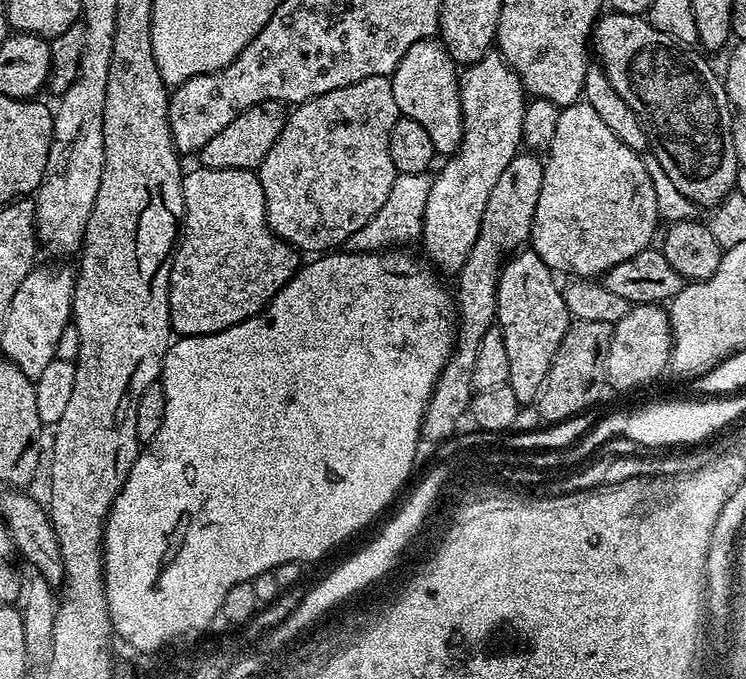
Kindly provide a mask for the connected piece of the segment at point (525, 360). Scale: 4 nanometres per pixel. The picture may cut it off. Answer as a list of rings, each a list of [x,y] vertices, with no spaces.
[[[521,250],[508,257],[500,269],[500,281],[496,287],[496,324],[506,342],[506,362],[510,362],[508,388],[514,390],[521,406],[533,403],[542,386],[542,378],[554,362],[554,353],[570,323],[568,307],[561,285],[551,268],[531,250]]]

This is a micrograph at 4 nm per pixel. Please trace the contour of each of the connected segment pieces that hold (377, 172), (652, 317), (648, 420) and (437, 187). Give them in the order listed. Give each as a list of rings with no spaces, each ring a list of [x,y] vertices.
[[[386,76],[362,78],[362,82],[354,82],[350,86],[330,90],[326,94],[307,100],[304,104],[295,105],[288,112],[288,120],[282,126],[282,134],[278,134],[278,142],[274,142],[274,146],[270,146],[270,154],[266,154],[266,158],[258,169],[262,182],[262,194],[266,198],[268,225],[274,235],[301,253],[312,252],[308,254],[328,254],[347,245],[348,239],[358,230],[362,230],[362,226],[366,226],[366,222],[370,222],[370,218],[374,218],[374,214],[378,214],[378,210],[382,210],[382,202],[386,202],[386,197],[390,195],[390,186],[394,186],[398,173],[394,162],[390,162],[390,130],[394,130],[394,122],[398,119],[401,119],[398,102],[394,102],[392,81]]]
[[[638,304],[629,307],[628,313],[613,327],[612,337],[610,338],[610,354],[606,354],[606,384],[609,389],[617,388],[620,392],[628,392],[631,388],[640,388],[643,384],[648,384],[651,380],[656,380],[663,374],[664,368],[669,367],[672,359],[672,319],[668,316],[668,308],[659,304]]]
[[[693,398],[694,400],[668,400],[665,404],[648,404],[645,408],[636,408],[633,412],[612,412],[609,416],[604,416],[596,425],[592,428],[592,433],[590,434],[591,444],[600,444],[600,440],[613,440],[620,442],[620,439],[629,440],[632,444],[645,444],[648,448],[660,448],[656,450],[664,450],[667,444],[688,444],[684,446],[696,446],[701,442],[707,441],[708,437],[708,424],[706,422],[722,422],[722,408],[726,408],[726,401],[723,398]]]
[[[499,54],[483,56],[478,62],[467,65],[460,76],[460,105],[464,119],[464,133],[460,146],[443,161],[440,173],[432,176],[430,198],[426,198],[426,214],[424,225],[420,231],[420,240],[424,244],[424,252],[437,264],[441,273],[458,274],[478,238],[478,230],[482,226],[482,214],[486,214],[486,201],[490,198],[490,190],[502,170],[510,166],[510,162],[521,151],[524,139],[524,105],[526,93],[516,71],[504,61]]]

